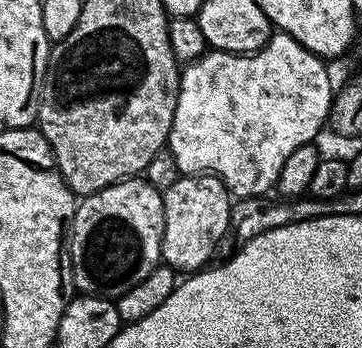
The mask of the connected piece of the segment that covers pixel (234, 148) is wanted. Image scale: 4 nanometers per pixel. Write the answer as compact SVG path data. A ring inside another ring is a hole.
M279 32L273 33L268 39L268 43L261 50L255 50L252 54L231 54L225 50L209 49L201 58L196 58L193 62L187 63L180 71L180 91L178 100L174 108L174 120L168 133L168 145L166 147L174 156L178 164L181 175L191 176L194 174L214 174L224 182L229 195L236 198L247 198L249 200L258 198L269 193L276 185L278 172L282 172L282 164L292 155L297 148L302 148L317 141L316 137L320 134L320 129L325 129L332 112L332 100L334 97L334 85L332 78L328 75L325 59L320 58L314 52L302 48L298 40L294 40L288 34Z

